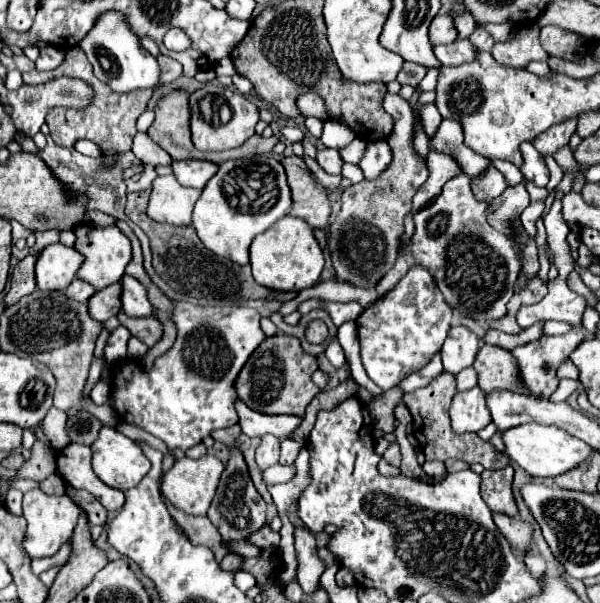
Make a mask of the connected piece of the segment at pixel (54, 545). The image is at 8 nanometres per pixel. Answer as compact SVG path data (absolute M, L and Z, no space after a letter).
M32 489L24 493L22 513L28 521L28 529L22 545L32 559L38 559L38 557L54 555L62 545L66 545L72 539L72 533L80 515L80 507L68 495L58 497L58 495L46 495L40 489Z

